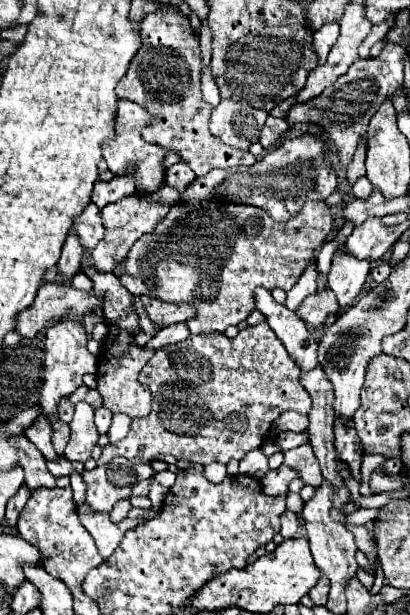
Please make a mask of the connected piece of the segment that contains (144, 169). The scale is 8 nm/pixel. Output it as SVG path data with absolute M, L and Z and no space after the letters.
M119 100L119 114L117 114L117 120L115 120L115 136L113 136L113 140L107 140L107 144L103 146L103 158L109 166L109 170L117 172L117 174L125 174L127 164L135 162L135 172L131 172L131 174L139 180L139 184L147 192L153 192L165 180L163 160L165 160L167 152L161 150L159 146L149 146L147 142L143 142L141 128L145 126L147 120L149 120L149 116L145 114L145 110L141 110L141 106L129 102L129 100Z

